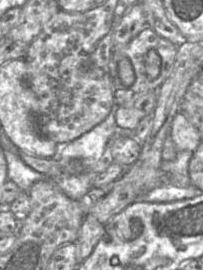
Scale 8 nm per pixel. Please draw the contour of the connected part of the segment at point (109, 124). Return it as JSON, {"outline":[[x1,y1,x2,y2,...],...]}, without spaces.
{"outline":[[115,104,109,115,101,123,93,127,90,131,66,144,58,144,57,155,53,158,59,159,61,166,64,168,72,159,94,159,99,160,106,148,110,138,117,132,121,131,115,121,117,105]]}

